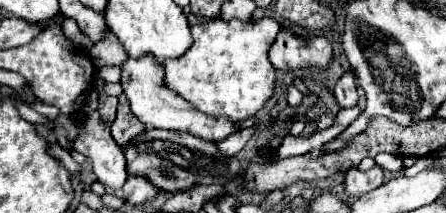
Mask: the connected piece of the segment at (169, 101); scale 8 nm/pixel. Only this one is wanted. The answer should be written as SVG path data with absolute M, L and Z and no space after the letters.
M129 58L123 64L123 92L131 102L131 112L137 114L137 118L147 126L147 128L165 128L165 130L177 130L177 132L187 132L197 138L209 140L209 142L221 142L227 136L239 132L239 124L231 122L229 118L211 118L199 110L185 98L181 98L177 92L169 90L165 86L165 72L161 66L155 66L151 58Z

